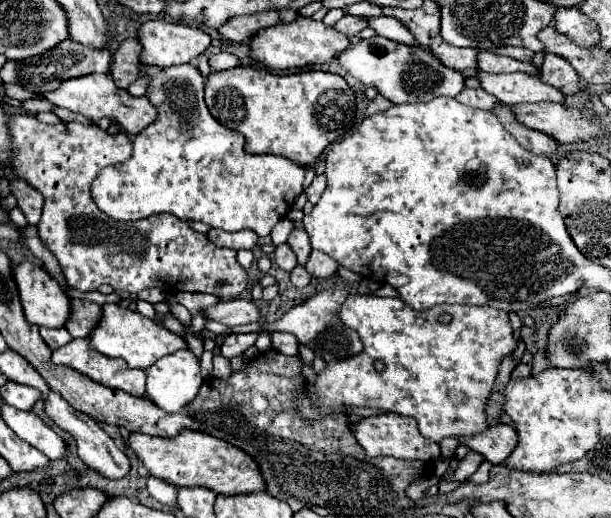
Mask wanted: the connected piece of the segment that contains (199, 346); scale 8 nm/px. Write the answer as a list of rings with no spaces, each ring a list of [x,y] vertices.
[[[186,326],[184,329],[186,333],[185,341],[187,342],[188,347],[190,348],[190,350],[192,350],[192,352],[197,358],[201,358],[204,352],[203,342],[199,338],[191,335],[193,333],[191,332],[189,327]]]

